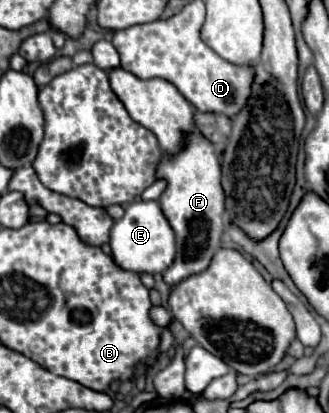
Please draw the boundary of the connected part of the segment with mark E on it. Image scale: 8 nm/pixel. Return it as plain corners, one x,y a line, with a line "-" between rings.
157,201
129,203
125,215
119,221
115,221
111,229
109,245
115,263
127,271
135,271
137,275
163,273
167,267
171,267
175,259
175,235

